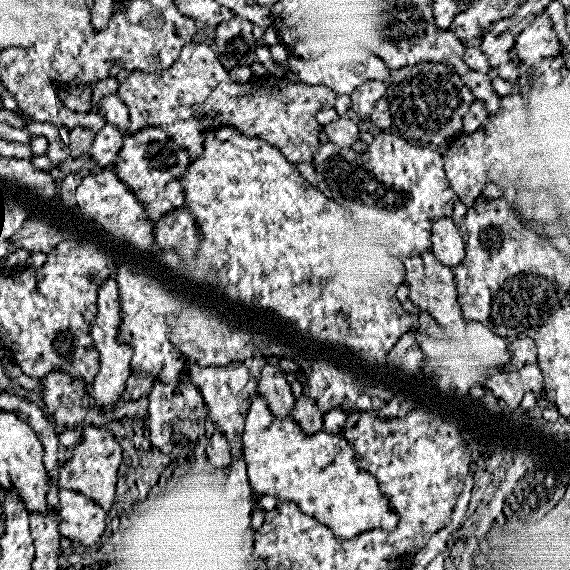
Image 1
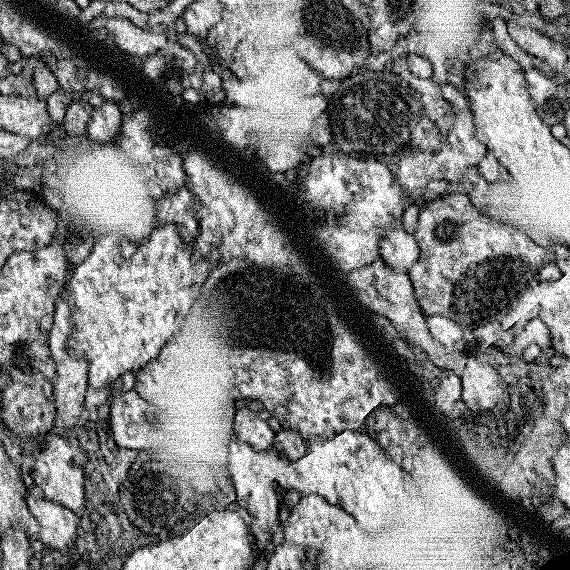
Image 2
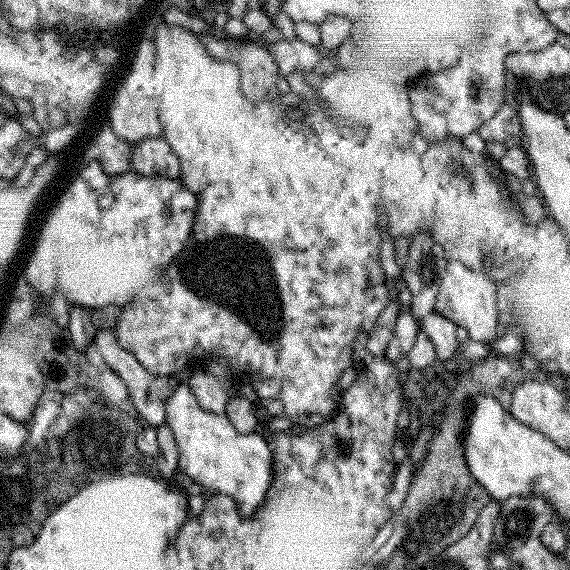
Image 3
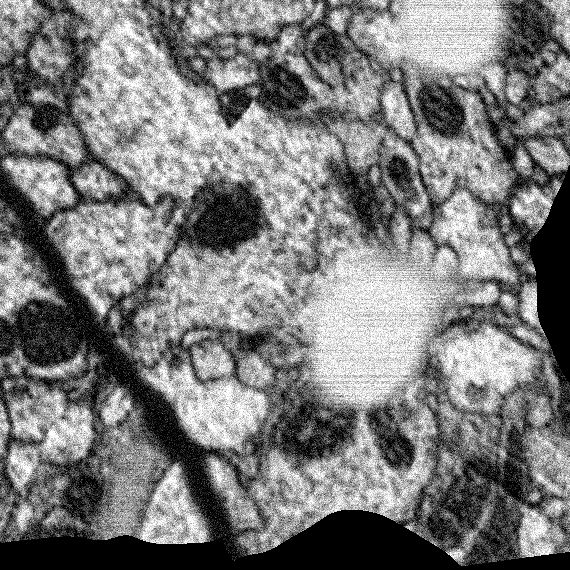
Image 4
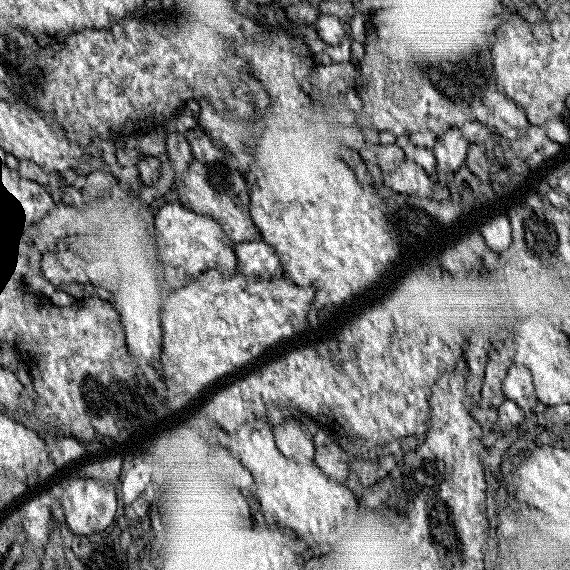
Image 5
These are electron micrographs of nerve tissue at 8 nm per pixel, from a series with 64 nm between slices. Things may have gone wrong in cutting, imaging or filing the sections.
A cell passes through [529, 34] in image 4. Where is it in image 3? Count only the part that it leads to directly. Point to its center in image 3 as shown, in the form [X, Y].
[558, 80]

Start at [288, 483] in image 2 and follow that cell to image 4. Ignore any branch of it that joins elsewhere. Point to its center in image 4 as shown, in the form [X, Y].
[217, 415]

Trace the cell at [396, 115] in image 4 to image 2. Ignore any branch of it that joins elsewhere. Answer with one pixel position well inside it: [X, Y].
[399, 253]

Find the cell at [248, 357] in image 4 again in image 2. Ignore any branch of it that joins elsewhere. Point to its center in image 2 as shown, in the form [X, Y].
[289, 445]

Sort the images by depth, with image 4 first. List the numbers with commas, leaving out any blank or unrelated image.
4, 5, 3, 1, 2

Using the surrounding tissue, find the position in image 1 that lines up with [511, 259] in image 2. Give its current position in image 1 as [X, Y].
[546, 277]

